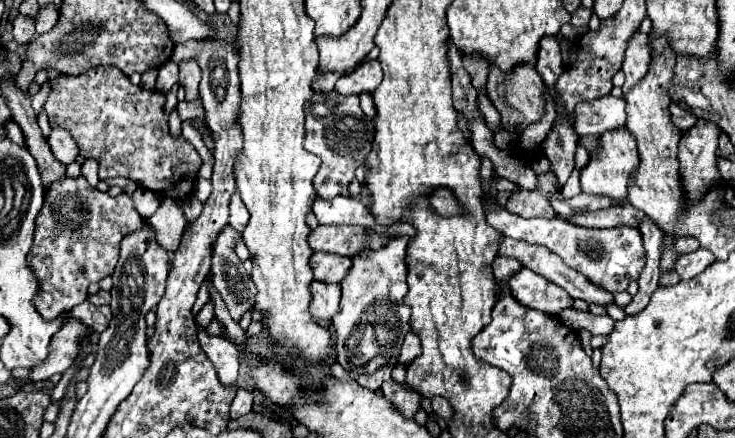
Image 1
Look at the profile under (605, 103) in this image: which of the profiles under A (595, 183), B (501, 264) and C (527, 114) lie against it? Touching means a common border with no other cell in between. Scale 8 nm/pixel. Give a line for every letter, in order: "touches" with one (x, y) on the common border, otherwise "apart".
A: touches (612, 131)
B: apart
C: apart

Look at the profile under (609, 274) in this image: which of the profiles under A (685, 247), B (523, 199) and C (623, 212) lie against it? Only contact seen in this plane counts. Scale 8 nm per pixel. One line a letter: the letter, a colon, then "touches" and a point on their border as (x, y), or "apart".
A: apart
B: touches (528, 217)
C: touches (599, 227)

